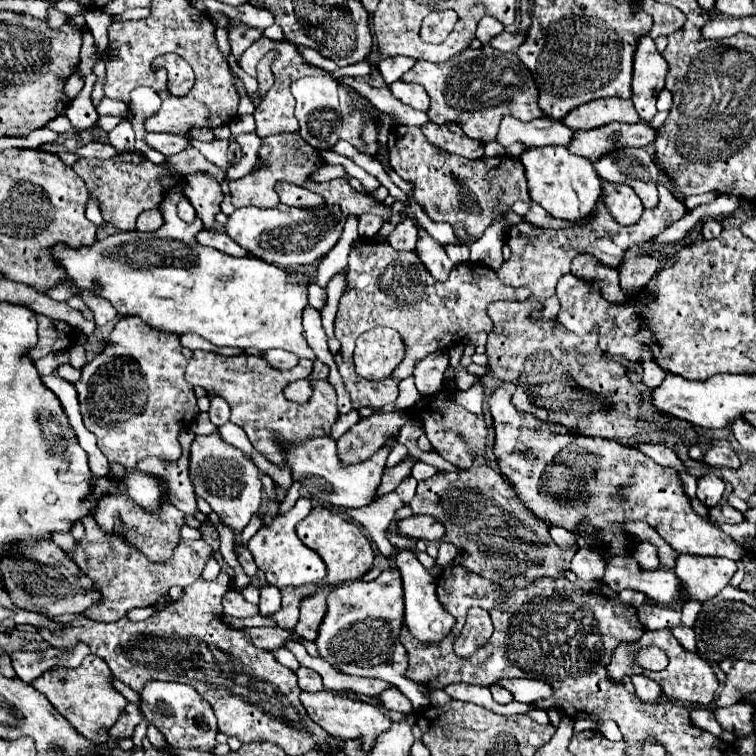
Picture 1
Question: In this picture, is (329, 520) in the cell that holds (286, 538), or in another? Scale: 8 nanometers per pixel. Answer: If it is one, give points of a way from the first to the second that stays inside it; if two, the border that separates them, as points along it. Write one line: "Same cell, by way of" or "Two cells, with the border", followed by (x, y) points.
Two cells, with the border (315, 504), (312, 511), (300, 523), (297, 523), (295, 529), (299, 539), (309, 549), (318, 553), (325, 562), (328, 575), (323, 585)

